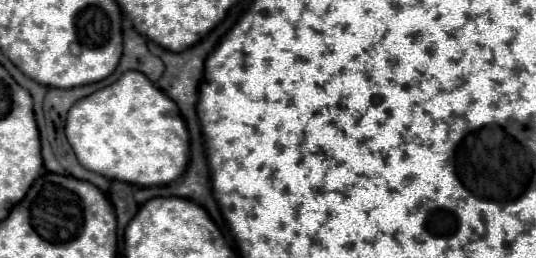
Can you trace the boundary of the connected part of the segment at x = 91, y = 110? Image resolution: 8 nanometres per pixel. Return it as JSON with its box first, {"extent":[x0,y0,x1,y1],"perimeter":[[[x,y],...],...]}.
{"extent":[65,71,189,187],"perimeter":[[[125,71],[113,85],[79,99],[67,113],[65,135],[85,169],[139,187],[175,181],[189,159],[189,133],[177,105],[139,71]]]}

